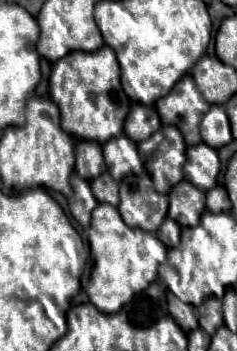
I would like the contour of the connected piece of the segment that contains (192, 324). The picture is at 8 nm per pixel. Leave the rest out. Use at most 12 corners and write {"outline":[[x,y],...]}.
{"outline":[[168,293],[168,309],[186,333],[198,329],[192,305]]}

